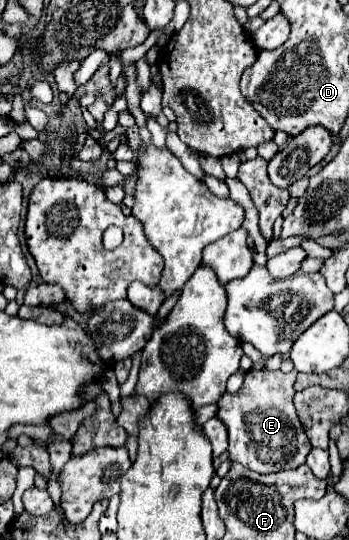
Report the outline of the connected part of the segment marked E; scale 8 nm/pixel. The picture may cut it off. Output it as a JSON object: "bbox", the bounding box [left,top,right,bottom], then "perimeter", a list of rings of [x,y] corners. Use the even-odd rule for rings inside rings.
{"bbox":[216,369,312,473],"perimeter":[[[252,369],[246,373],[244,385],[238,393],[224,393],[224,397],[220,397],[216,419],[220,419],[228,429],[228,453],[232,461],[258,473],[278,473],[306,463],[306,455],[310,453],[312,445],[292,405],[296,375],[296,369],[290,373]]]}

